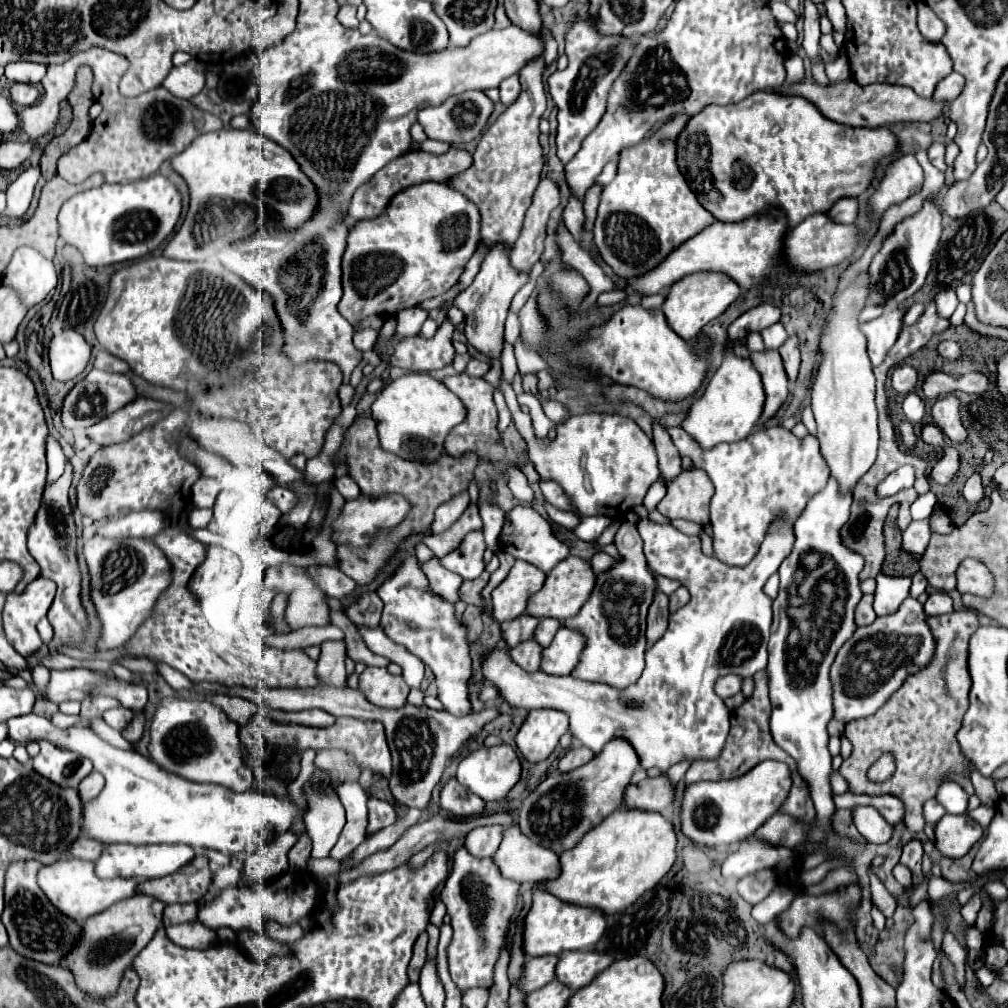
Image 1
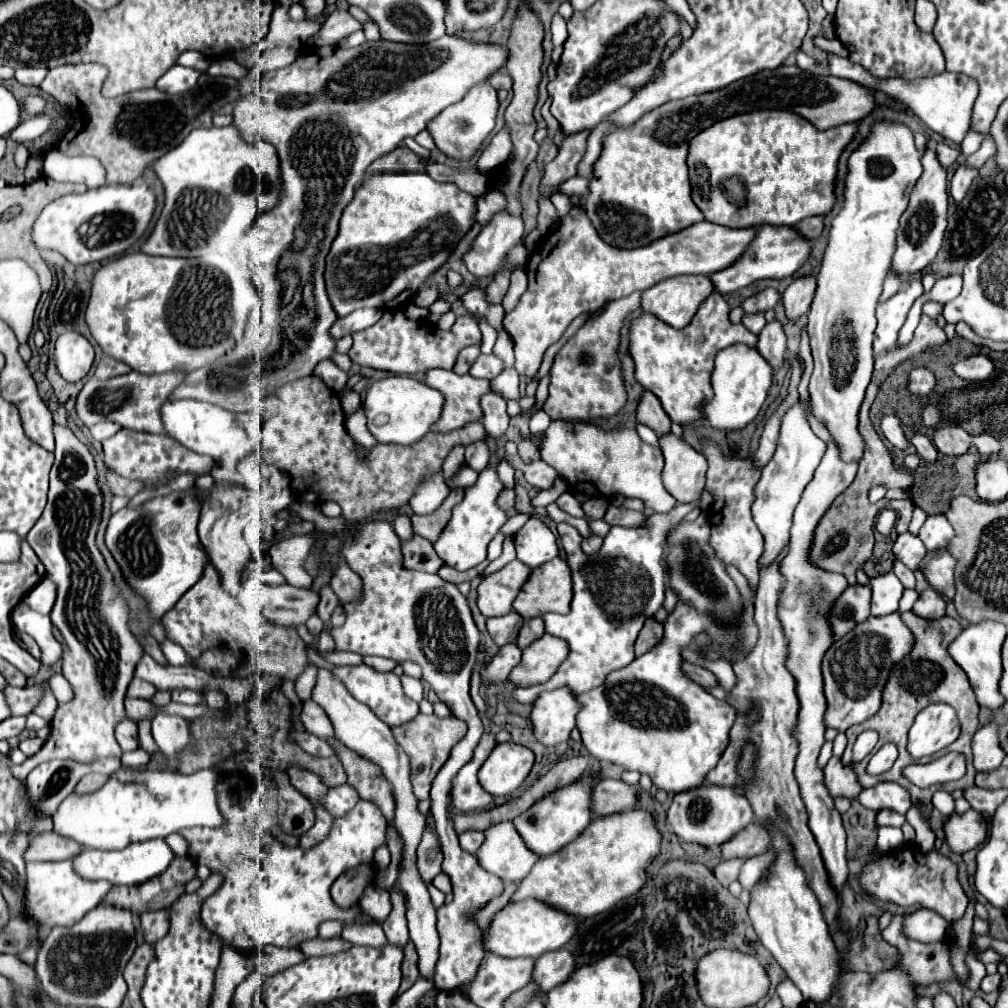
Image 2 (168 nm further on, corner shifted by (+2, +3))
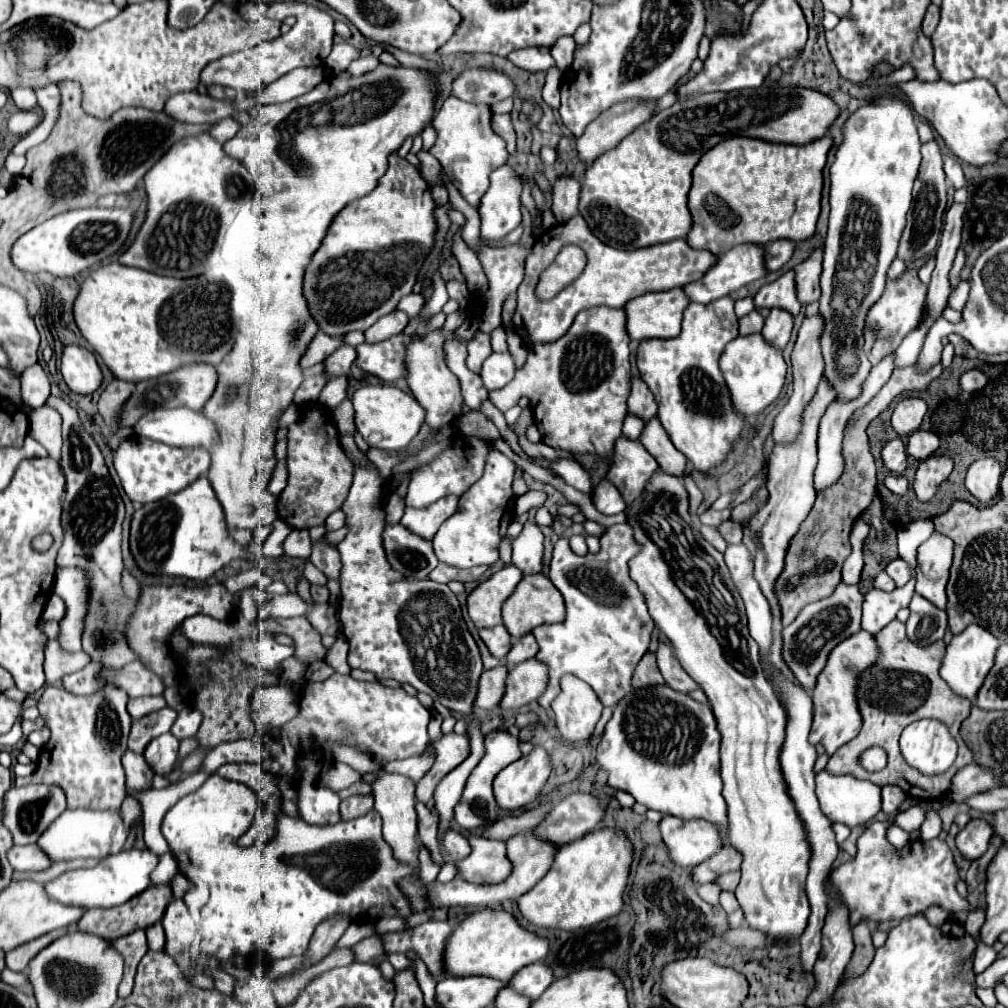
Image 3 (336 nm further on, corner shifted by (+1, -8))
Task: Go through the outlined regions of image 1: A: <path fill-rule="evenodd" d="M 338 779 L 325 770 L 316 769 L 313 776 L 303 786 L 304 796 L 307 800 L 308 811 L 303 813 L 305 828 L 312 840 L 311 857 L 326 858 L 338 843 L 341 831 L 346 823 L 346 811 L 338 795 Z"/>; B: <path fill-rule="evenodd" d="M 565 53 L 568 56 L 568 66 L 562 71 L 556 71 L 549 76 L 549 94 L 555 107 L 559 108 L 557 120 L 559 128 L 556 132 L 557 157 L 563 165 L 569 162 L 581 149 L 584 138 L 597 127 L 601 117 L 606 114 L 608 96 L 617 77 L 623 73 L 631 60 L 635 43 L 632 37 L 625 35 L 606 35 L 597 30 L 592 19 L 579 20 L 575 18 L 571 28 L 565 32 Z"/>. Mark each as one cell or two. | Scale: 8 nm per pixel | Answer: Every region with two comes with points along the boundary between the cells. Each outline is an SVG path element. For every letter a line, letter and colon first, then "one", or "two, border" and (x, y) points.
A: one
B: one

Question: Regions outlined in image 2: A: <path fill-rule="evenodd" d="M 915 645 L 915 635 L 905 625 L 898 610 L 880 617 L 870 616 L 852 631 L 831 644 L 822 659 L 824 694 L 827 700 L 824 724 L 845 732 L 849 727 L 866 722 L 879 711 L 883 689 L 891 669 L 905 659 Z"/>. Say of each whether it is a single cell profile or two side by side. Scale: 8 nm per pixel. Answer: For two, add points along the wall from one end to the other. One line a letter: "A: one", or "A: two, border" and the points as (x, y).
A: one

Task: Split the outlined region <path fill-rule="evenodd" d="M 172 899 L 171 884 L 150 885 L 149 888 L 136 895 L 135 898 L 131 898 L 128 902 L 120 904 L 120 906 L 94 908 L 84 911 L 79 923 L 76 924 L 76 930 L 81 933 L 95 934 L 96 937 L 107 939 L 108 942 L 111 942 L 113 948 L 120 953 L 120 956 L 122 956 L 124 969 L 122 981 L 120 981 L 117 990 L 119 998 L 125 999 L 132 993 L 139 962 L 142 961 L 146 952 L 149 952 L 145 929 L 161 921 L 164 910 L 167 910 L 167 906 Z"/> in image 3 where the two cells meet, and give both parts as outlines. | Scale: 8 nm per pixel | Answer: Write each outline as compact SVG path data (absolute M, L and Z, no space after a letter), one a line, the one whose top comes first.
M171 884L168 885L150 885L149 888L140 892L135 898L120 906L112 908L94 908L84 911L79 923L76 924L76 930L85 934L95 934L96 937L107 939L112 942L126 934L130 934L139 929L148 929L148 927L161 921L164 910L167 910L169 902L173 899Z
M139 929L111 942L124 962L123 977L117 990L119 998L125 999L132 993L139 962L149 952L146 938L145 929Z

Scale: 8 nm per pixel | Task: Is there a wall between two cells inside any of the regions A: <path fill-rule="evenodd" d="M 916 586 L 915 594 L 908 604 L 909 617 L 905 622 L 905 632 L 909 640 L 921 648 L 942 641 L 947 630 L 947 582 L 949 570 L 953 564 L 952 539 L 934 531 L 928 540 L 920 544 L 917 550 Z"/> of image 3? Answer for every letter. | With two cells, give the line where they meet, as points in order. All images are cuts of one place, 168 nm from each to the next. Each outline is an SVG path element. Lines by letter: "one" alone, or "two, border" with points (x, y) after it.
A: two, border (915, 593), (919, 593), (944, 610)

